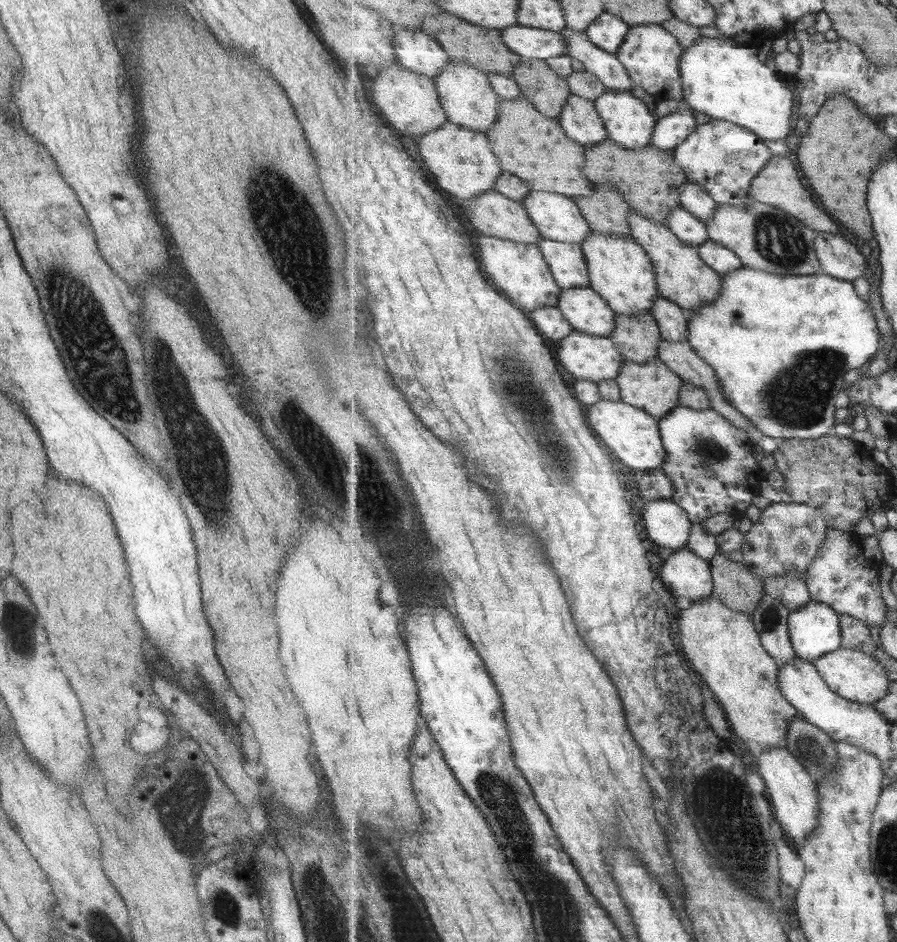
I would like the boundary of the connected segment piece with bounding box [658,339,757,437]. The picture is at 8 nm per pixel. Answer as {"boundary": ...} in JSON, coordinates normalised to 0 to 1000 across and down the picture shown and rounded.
{"boundary":[[[739,360],[735,366],[735,380],[763,404],[770,404],[785,412],[792,420],[794,433],[802,436],[810,446],[841,463],[839,452],[814,427],[809,426],[797,392],[784,382],[768,363],[746,363]]]}

